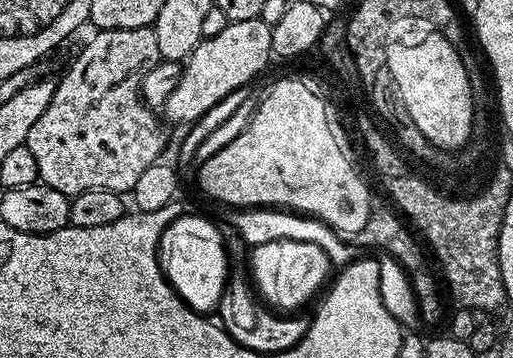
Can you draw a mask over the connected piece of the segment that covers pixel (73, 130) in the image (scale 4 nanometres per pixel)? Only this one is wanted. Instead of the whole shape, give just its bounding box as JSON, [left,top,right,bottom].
[26,25,166,199]

